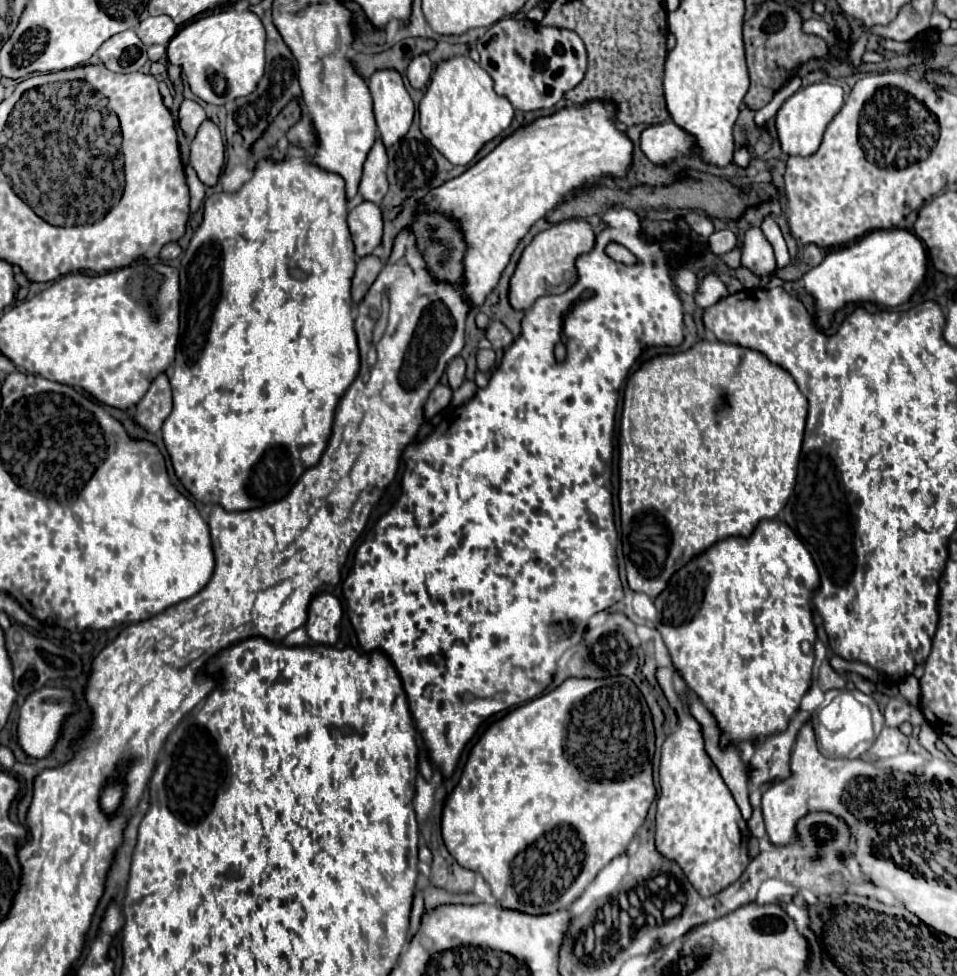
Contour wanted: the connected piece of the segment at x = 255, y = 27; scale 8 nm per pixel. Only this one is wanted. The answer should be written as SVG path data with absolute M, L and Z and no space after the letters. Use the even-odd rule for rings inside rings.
M223 10L213 12L207 16L201 16L189 24L185 24L169 42L167 56L171 64L181 66L183 74L187 76L187 82L191 86L191 92L199 96L201 100L209 104L225 104L229 100L235 100L237 96L247 96L257 88L257 80L261 80L265 72L265 28L259 20L259 16L251 10L235 12L235 10Z

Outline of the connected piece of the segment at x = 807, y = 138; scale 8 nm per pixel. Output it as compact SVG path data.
M817 82L805 86L799 92L795 92L791 98L787 98L775 116L775 128L777 128L783 154L811 156L813 152L817 152L827 124L841 110L841 106L843 106L843 88L831 82Z

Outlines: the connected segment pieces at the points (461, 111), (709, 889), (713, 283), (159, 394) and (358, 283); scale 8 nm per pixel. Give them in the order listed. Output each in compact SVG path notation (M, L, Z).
M453 56L441 60L431 76L427 92L419 102L421 114L421 132L423 136L451 162L451 164L469 164L481 146L505 128L513 120L513 106L505 96L499 96L493 90L491 76L469 56Z
M673 690L667 692L667 698L679 712L679 730L667 736L661 748L661 796L657 800L659 836L655 832L655 842L657 850L665 858L675 860L683 868L693 888L707 898L719 894L723 888L739 880L739 876L747 868L749 828L717 766L705 752L699 722L693 716L681 712Z
M707 274L701 280L701 288L699 288L699 294L695 296L695 302L701 308L709 308L725 296L729 296L729 290L727 290L727 284L721 280L721 276L719 274Z
M159 374L153 384L149 386L147 394L137 404L135 420L137 424L145 426L149 432L161 430L165 418L171 414L171 384L167 374Z
M373 254L359 258L357 270L355 270L355 276L353 276L353 288L351 288L353 302L361 302L363 300L363 296L369 290L369 286L379 276L381 268L383 268L383 262L377 256L373 256Z

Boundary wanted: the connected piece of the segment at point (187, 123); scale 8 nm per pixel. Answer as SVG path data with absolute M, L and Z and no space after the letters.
M183 100L179 108L179 126L187 138L193 138L201 122L207 118L205 110L195 100Z

